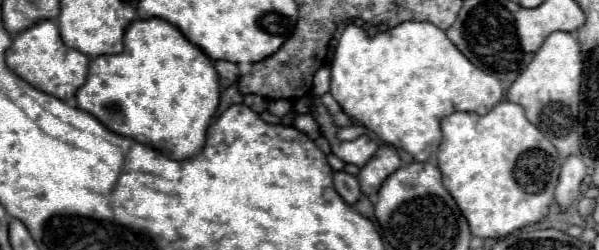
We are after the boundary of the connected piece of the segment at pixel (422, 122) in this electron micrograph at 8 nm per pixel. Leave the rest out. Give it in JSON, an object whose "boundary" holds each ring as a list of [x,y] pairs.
{"boundary":[[[401,22],[369,36],[347,24],[331,64],[331,96],[383,142],[425,162],[441,142],[441,118],[453,112],[489,112],[503,98],[501,82],[473,66],[441,28],[431,22]]]}

